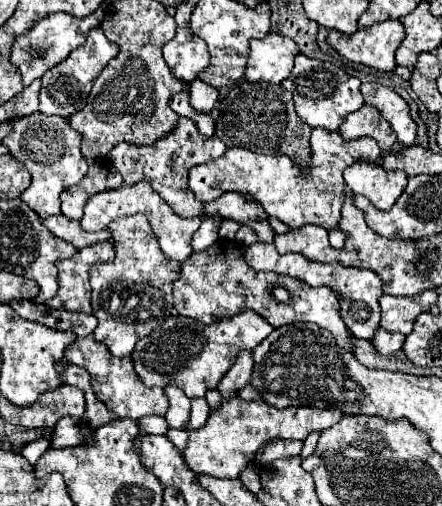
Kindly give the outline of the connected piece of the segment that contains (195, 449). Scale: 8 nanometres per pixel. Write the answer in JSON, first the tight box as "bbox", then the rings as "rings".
{"bbox":[184,395,342,479],"rings":[[[238,395],[230,397],[210,413],[208,423],[202,429],[190,431],[184,459],[196,475],[210,475],[218,479],[238,479],[240,471],[254,461],[254,453],[268,439],[288,437],[288,439],[306,439],[314,431],[324,431],[330,425],[342,419],[338,409],[314,409],[314,407],[286,407],[276,409],[266,401],[244,401]]]}

